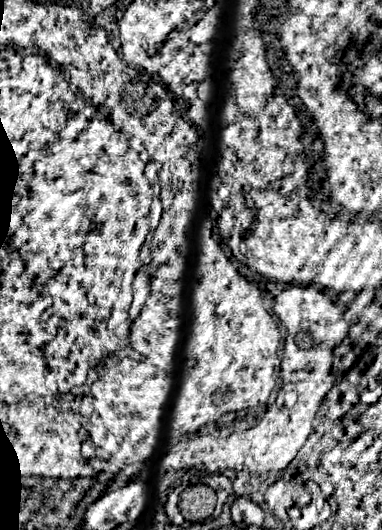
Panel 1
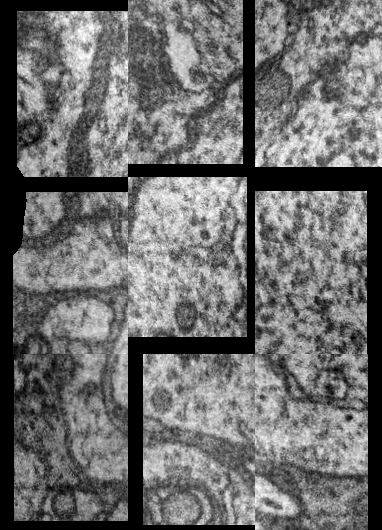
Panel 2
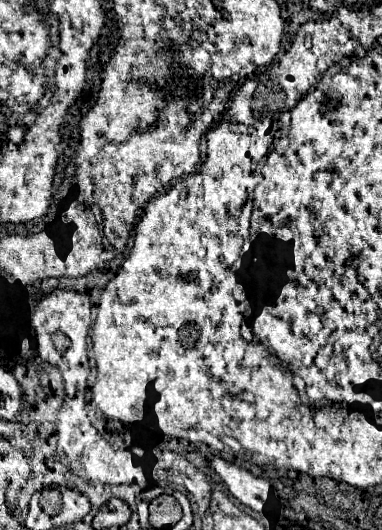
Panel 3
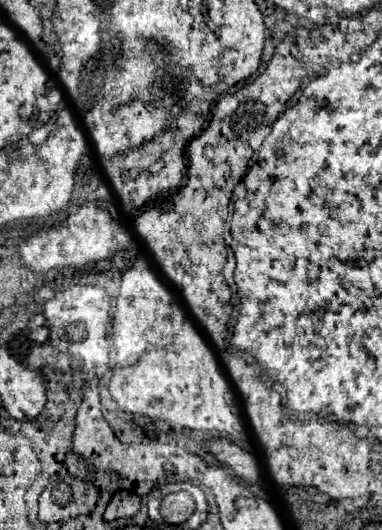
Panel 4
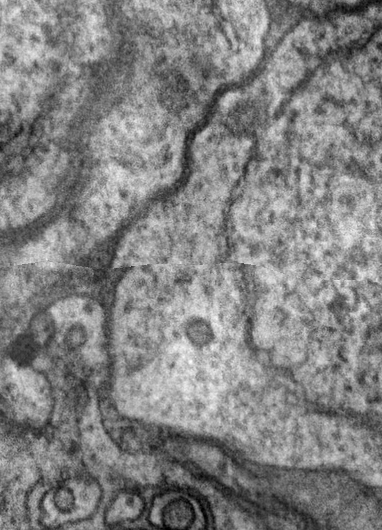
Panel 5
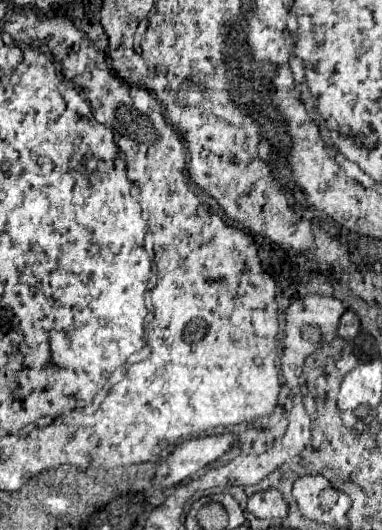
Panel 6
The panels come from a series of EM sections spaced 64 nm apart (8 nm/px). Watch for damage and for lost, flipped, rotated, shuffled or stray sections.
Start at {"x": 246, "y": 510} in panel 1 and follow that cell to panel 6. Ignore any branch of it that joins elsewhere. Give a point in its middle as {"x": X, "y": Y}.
{"x": 269, "y": 504}

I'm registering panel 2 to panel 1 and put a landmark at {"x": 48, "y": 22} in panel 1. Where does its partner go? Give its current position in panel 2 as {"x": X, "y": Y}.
{"x": 366, "y": 3}

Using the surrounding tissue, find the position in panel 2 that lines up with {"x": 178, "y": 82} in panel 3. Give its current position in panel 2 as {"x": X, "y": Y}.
{"x": 162, "y": 67}

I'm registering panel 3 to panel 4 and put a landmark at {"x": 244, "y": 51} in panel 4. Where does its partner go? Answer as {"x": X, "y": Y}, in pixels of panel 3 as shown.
{"x": 261, "y": 41}

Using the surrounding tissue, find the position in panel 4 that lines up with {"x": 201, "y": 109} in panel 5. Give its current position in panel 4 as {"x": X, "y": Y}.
{"x": 197, "y": 118}

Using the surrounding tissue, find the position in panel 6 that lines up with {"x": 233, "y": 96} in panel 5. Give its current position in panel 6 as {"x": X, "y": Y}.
{"x": 137, "y": 96}

